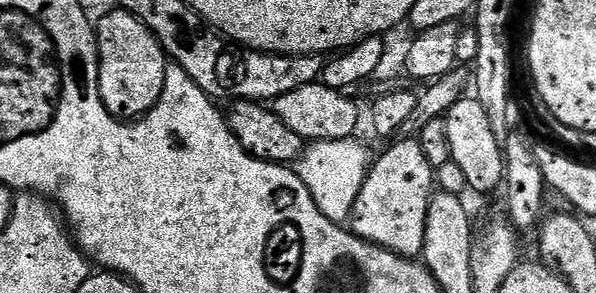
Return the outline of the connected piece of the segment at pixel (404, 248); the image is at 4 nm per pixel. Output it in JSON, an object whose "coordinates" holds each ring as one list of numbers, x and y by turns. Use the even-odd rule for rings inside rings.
{"coordinates":[[400,137,368,168,368,176,352,210,352,234,376,247,385,247,401,257,416,257,423,252,428,206,434,194,434,169,422,153,419,138]]}

